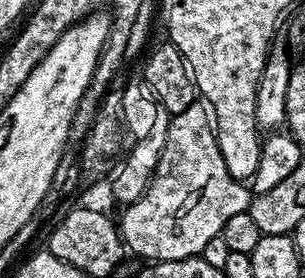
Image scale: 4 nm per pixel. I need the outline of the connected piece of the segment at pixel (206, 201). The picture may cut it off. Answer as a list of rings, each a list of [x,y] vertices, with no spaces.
[[[196,102],[188,110],[170,116],[167,138],[150,185],[140,199],[121,209],[122,243],[135,252],[131,252],[135,257],[146,262],[199,255],[212,238],[221,236],[224,222],[232,214],[249,209],[251,199],[251,189],[228,174],[211,113]]]

